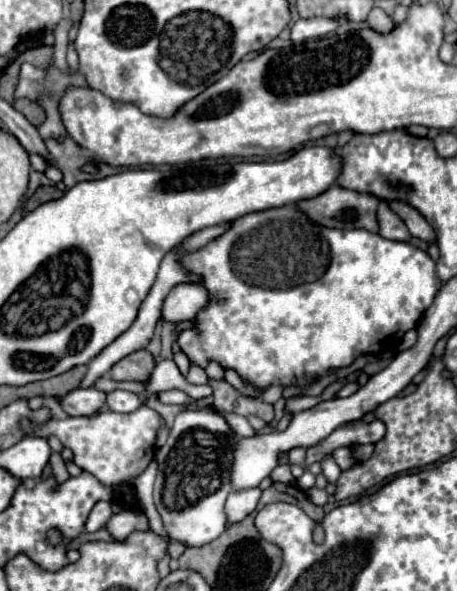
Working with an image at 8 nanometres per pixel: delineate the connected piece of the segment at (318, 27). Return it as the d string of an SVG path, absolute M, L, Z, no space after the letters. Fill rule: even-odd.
M322 17L300 19L290 29L290 41L292 43L304 43L306 39L320 37L320 35L334 31L336 27L338 27L338 21L332 21L332 19L322 19Z

